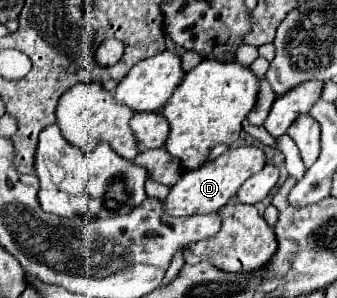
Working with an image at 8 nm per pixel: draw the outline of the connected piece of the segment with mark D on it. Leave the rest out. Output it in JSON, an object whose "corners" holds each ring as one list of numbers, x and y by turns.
{"corners":[[245,145,245,147,233,147,227,149,223,155,219,155,215,161,205,163,197,171,185,171,183,177,171,187,165,209,169,215,195,215,195,213,211,213,221,209,223,205,231,203,231,199,237,195,239,187,257,171,265,167,265,153,259,147]]}

